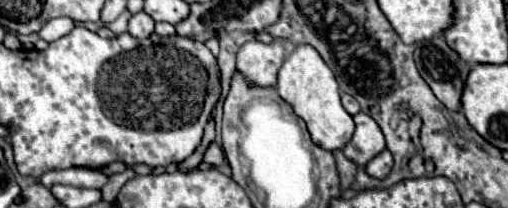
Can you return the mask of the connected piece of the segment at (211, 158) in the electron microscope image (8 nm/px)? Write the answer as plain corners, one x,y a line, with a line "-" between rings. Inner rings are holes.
215,143
207,149
207,153
205,153
205,163
213,165
213,167
219,167
219,165
223,163
223,153
221,153
221,149
219,149

